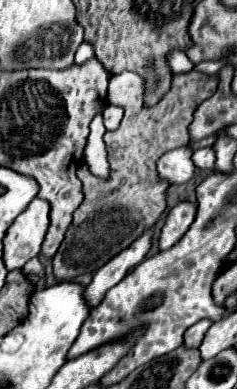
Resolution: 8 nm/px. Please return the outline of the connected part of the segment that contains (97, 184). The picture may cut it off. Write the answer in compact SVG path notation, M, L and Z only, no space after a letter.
M122 72L110 78L108 102L124 108L120 128L104 134L112 174L108 180L102 180L90 174L84 164L78 168L84 200L76 208L66 238L52 260L56 280L72 280L80 274L92 274L156 224L166 208L164 192L168 188L164 182L158 182L156 162L166 152L188 144L188 126L192 122L192 114L200 102L216 92L216 86L218 78L202 72L174 74L170 92L150 108L142 100L144 86L138 74Z

